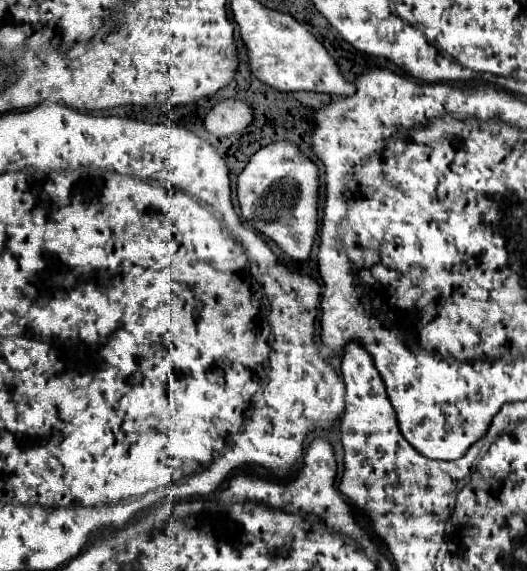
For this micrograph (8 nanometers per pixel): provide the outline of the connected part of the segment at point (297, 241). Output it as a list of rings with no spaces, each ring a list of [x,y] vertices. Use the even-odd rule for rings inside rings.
[[[291,142],[261,148],[237,178],[237,200],[243,220],[259,234],[271,238],[291,260],[309,258],[317,234],[317,166]]]

